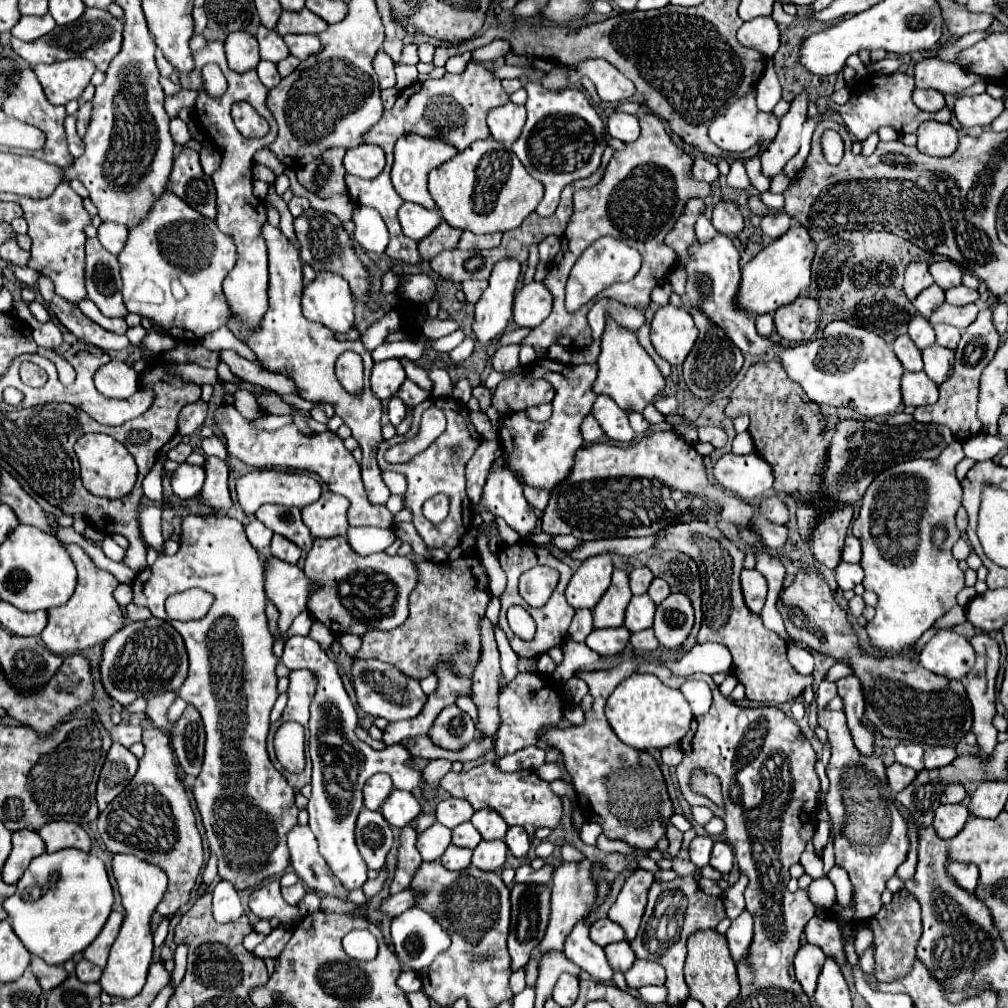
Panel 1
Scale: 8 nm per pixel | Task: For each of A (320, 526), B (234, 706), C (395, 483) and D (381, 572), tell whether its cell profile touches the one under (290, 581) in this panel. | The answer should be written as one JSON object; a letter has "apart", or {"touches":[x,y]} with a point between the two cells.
{"A":"apart","B":{"touches":[264,581]},"C":"apart","D":{"touches":[311,583]}}

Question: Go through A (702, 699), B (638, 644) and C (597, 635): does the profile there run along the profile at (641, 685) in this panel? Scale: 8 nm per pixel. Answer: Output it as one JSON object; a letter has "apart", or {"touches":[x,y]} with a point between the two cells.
{"A":{"touches":[687,702]},"B":"apart","C":"apart"}

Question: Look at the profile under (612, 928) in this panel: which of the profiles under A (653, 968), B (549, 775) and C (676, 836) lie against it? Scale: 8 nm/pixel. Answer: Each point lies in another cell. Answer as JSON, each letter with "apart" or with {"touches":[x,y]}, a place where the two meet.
{"A":"apart","B":"apart","C":"apart"}

